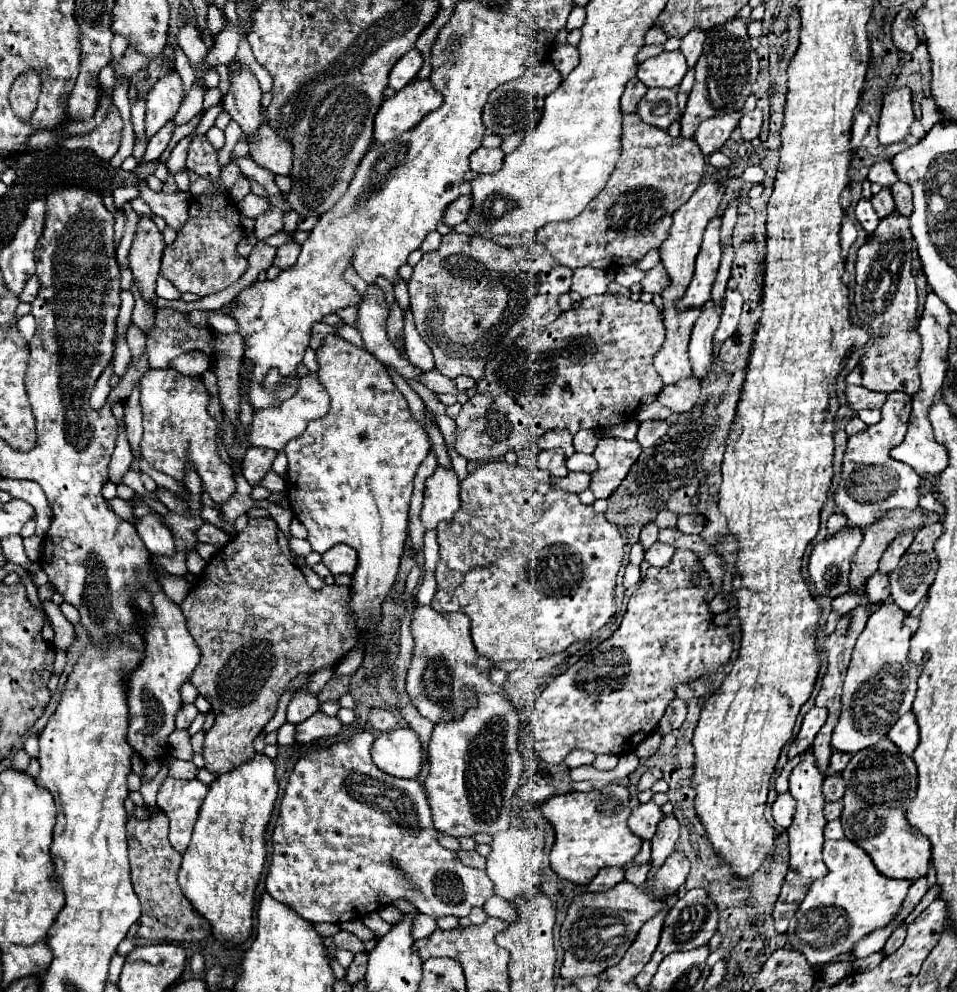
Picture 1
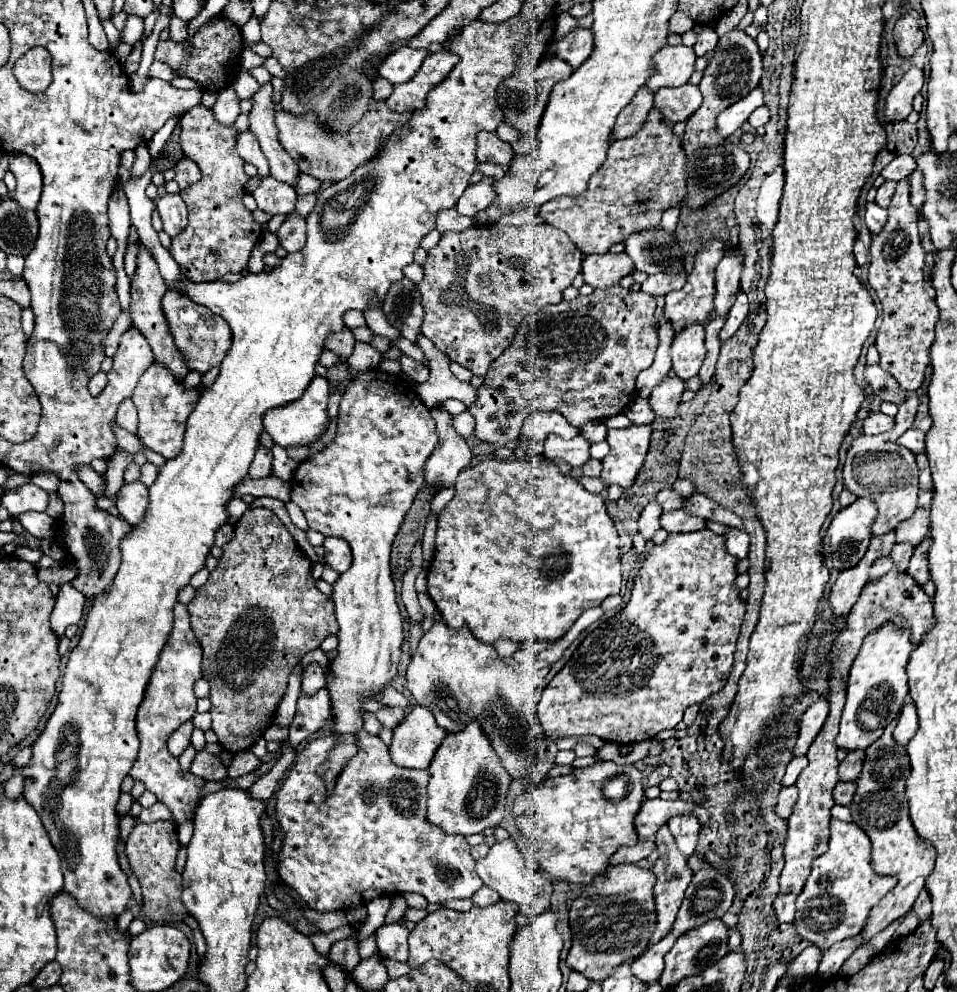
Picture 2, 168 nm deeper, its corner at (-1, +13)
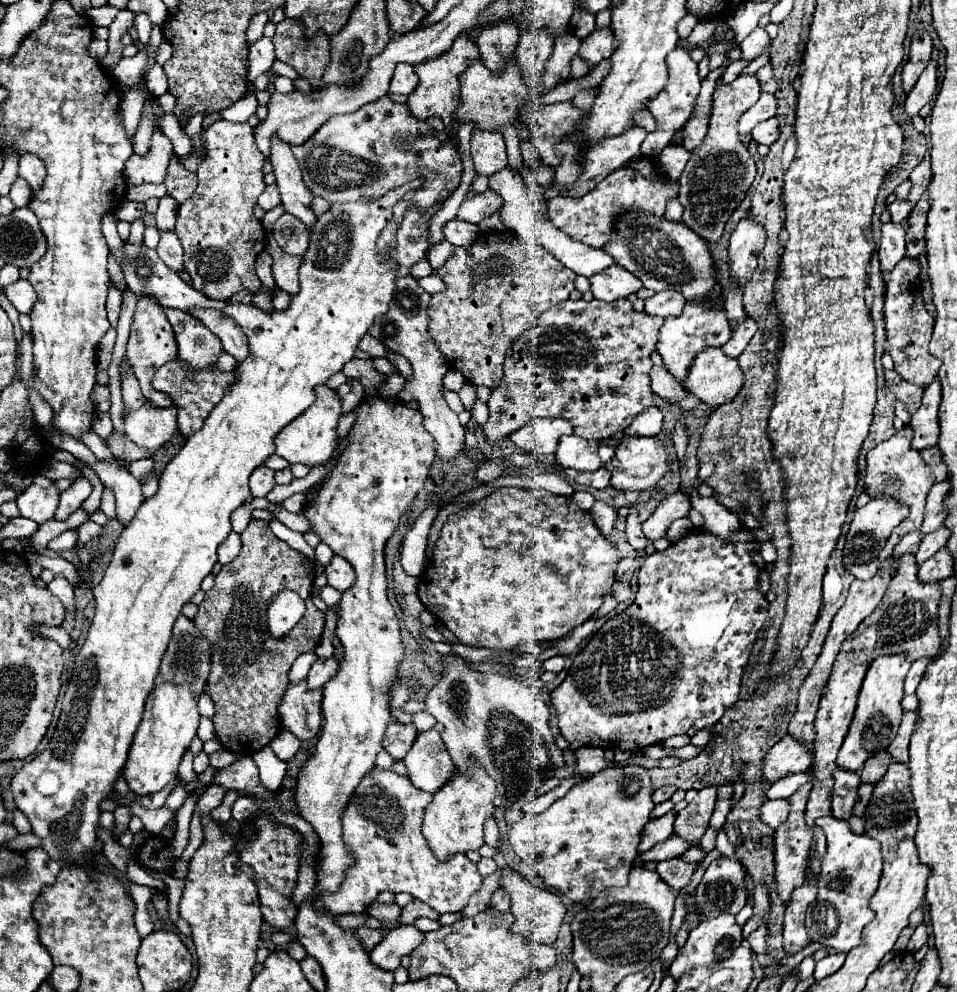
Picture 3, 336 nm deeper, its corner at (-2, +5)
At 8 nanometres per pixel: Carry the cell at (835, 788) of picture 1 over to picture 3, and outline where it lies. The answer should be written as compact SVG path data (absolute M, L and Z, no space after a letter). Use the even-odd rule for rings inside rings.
M889 752L875 754L873 758L869 758L869 762L865 762L865 770L861 772L861 782L873 782L873 784L879 782L885 776L891 762L893 758Z

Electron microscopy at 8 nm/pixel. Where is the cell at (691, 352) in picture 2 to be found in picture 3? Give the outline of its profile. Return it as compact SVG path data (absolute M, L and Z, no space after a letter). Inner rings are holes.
M703 350L689 372L687 386L707 406L723 406L731 402L743 388L745 374L735 358L725 356L721 350Z

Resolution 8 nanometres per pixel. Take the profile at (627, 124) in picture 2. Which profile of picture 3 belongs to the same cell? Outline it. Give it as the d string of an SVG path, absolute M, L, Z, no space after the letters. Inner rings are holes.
M629 128L625 134L607 138L593 148L587 150L585 160L581 162L583 172L577 178L577 182L565 190L563 196L569 198L581 198L587 192L591 192L603 178L607 178L613 170L621 168L625 162L629 162L641 148L647 132L641 128Z

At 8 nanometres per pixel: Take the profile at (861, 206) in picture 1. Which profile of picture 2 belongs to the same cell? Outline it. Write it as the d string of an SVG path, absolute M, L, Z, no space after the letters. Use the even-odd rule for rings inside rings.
M874 202L866 204L866 226L870 228L872 234L878 234L884 228L886 220L888 220L888 212L884 208L876 206Z

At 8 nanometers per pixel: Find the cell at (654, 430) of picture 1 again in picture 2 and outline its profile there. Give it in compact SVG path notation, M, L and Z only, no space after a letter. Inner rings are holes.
M666 378L650 394L650 408L654 410L656 416L660 416L664 420L674 418L682 392L684 392L684 384L680 378Z

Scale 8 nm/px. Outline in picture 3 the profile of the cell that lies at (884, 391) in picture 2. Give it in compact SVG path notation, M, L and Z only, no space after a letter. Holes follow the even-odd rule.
M887 370L885 380L887 380L887 388L895 394L897 400L907 404L907 410L911 414L913 414L913 410L917 410L917 406L921 406L921 396L925 392L923 386L917 386L917 384L903 380L895 370Z

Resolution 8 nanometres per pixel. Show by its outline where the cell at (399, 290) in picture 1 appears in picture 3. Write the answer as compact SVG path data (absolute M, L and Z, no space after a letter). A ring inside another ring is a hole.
M411 276L399 278L389 310L373 320L373 328L369 334L377 338L387 350L401 354L409 360L413 368L413 376L405 380L405 388L399 392L399 400L401 402L415 400L419 404L423 426L435 438L437 454L443 460L453 460L455 454L461 452L461 446L465 442L465 428L459 424L457 414L447 406L443 398L443 376L449 370L449 366L445 356L429 336L429 314L427 314L429 298L431 296L417 284L417 280L413 280Z

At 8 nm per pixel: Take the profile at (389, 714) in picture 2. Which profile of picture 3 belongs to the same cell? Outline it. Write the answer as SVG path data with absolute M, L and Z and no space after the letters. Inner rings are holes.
M391 722L385 730L383 748L389 752L389 756L393 760L403 760L405 754L409 752L409 748L413 746L415 738L417 738L417 730L415 730L413 724L401 726L397 722Z

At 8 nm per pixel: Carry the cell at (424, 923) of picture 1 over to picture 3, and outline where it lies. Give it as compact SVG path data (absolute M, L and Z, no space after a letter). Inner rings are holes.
M399 926L387 932L387 936L371 950L371 960L385 970L395 970L401 964L401 958L411 954L421 942L425 934L411 926Z

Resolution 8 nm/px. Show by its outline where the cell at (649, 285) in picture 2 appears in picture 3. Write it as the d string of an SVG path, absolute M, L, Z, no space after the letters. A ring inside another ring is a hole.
M667 290L667 292L659 292L653 298L645 300L645 312L651 316L679 316L681 310L685 306L685 298L681 298L681 294L677 294L675 290Z

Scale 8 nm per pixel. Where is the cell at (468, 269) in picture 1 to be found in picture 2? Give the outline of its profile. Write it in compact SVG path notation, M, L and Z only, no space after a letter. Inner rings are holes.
M524 224L524 226L470 226L462 232L444 232L440 242L428 250L424 262L424 278L418 284L422 294L424 324L422 334L430 338L440 352L444 352L452 362L472 370L472 374L484 376L490 362L494 362L502 350L506 350L516 334L518 324L524 316L534 310L542 310L548 304L560 304L562 292L572 284L574 276L580 272L584 254L572 246L570 238L544 224Z

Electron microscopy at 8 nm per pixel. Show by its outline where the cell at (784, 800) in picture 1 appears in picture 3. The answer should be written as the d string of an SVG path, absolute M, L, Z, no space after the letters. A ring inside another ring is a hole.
M765 800L759 810L761 822L765 822L771 828L781 826L787 816L789 816L789 802L787 800Z

